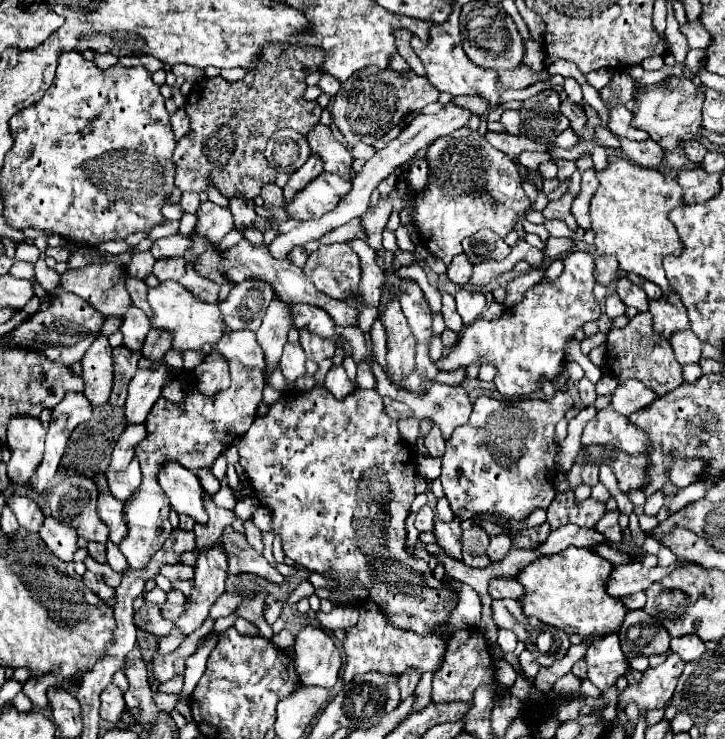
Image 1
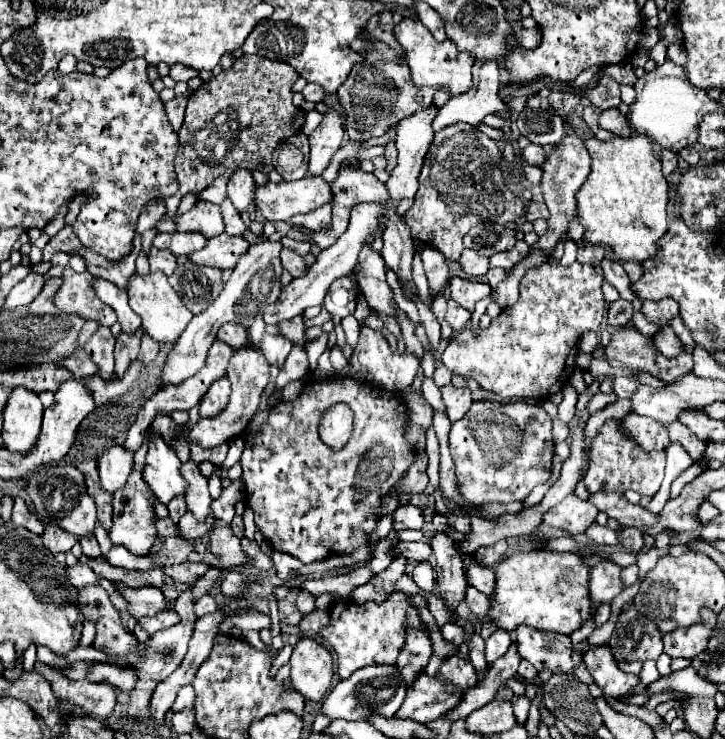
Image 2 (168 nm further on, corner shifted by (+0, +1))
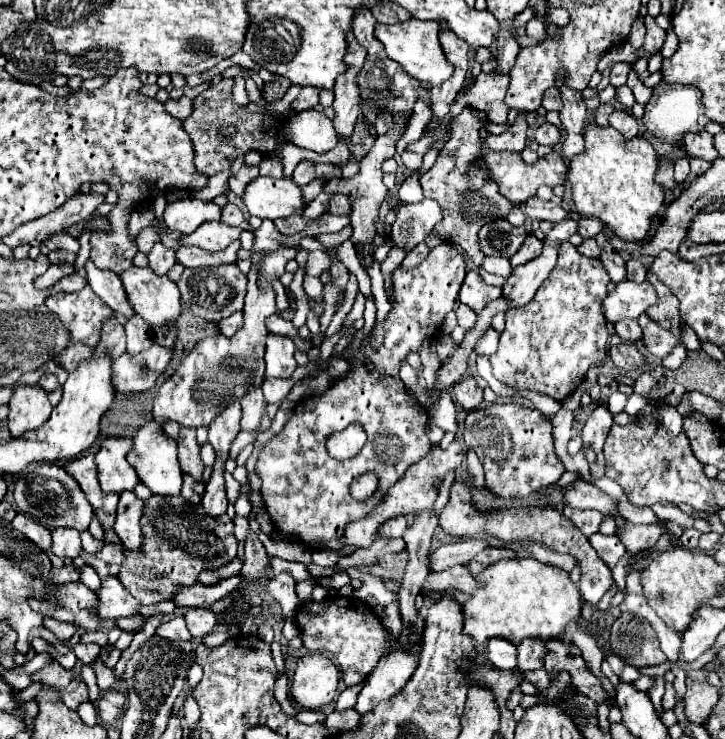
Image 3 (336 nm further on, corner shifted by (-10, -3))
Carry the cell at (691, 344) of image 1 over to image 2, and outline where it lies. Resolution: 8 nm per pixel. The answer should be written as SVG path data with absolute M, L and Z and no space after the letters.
M665 326L655 334L655 346L661 350L661 354L665 354L665 358L675 358L685 352L679 336L673 332L671 326Z

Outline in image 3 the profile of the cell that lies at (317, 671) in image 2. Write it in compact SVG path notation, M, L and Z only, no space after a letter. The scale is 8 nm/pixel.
M307 654L297 662L291 678L291 700L307 710L319 710L327 706L337 692L339 670L323 654Z

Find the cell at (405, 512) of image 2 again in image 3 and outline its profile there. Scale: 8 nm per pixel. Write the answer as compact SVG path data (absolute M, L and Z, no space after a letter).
M397 516L397 518L391 518L389 522L383 522L377 530L379 532L377 536L381 536L381 538L401 538L405 528L407 528L405 516Z

